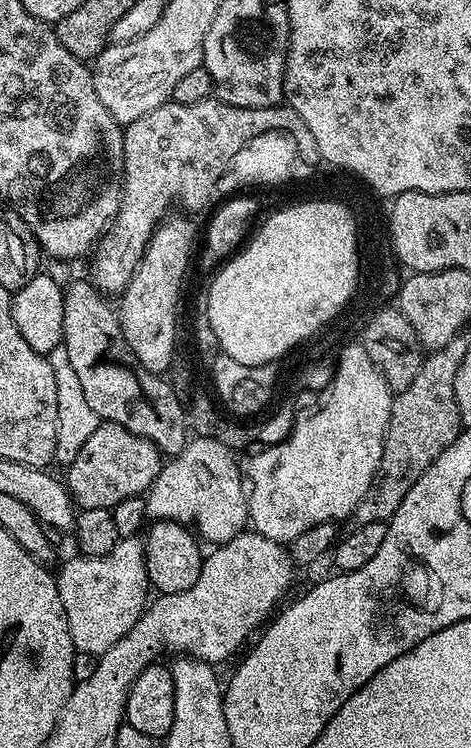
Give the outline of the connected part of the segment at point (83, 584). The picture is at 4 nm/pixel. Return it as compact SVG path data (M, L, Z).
M139 535L123 537L104 556L76 554L55 577L72 645L77 652L97 658L130 631L150 600L144 541Z

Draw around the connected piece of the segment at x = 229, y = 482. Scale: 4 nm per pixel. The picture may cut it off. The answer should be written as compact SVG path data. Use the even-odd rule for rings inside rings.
M196 436L195 438L189 439L188 443L184 445L184 449L181 450L178 456L171 457L161 467L160 473L156 476L156 480L152 484L151 488L146 493L146 512L152 520L173 520L179 524L185 526L191 526L205 541L209 540L209 545L219 546L226 543L230 538L234 538L242 531L245 531L249 527L250 521L248 518L248 493L246 491L246 480L242 475L242 464L236 461L237 453L233 449L228 448L222 442L218 442L214 438L206 438L205 436Z

